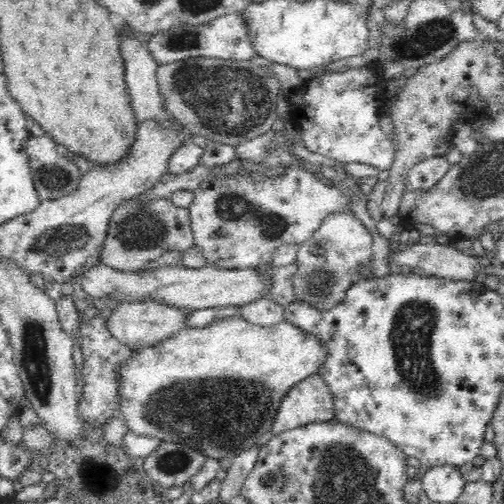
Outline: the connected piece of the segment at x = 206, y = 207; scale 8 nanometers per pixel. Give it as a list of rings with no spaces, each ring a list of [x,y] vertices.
[[[288,168],[283,175],[261,182],[254,182],[246,173],[230,179],[225,176],[224,179],[201,183],[194,194],[194,202],[188,208],[194,241],[208,264],[221,269],[259,267],[272,263],[273,252],[278,246],[306,242],[330,213],[350,209],[352,203],[347,194],[338,188],[328,187],[302,168]]]

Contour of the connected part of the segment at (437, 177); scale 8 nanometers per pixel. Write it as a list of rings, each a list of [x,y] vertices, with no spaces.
[[[446,155],[432,156],[428,160],[415,164],[409,172],[408,180],[405,182],[406,190],[419,189],[428,191],[434,189],[436,184],[445,178],[450,166]]]

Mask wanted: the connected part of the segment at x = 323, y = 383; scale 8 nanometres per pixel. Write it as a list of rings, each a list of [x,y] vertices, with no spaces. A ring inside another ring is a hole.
[[[317,373],[298,382],[286,394],[272,424],[272,434],[335,419],[334,395],[328,381]]]

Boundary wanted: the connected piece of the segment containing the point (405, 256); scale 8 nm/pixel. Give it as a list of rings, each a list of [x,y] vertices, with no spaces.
[[[451,243],[447,245],[421,244],[408,246],[406,250],[390,252],[390,266],[424,270],[426,274],[450,280],[476,280],[484,266],[470,251],[462,251]]]

